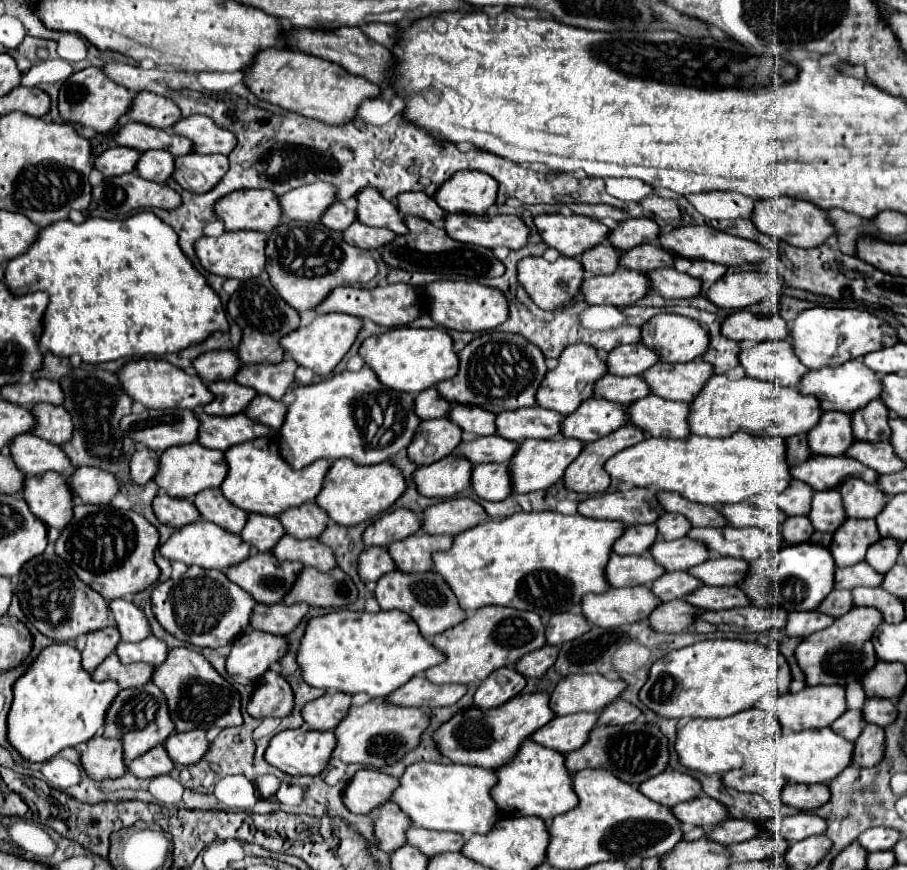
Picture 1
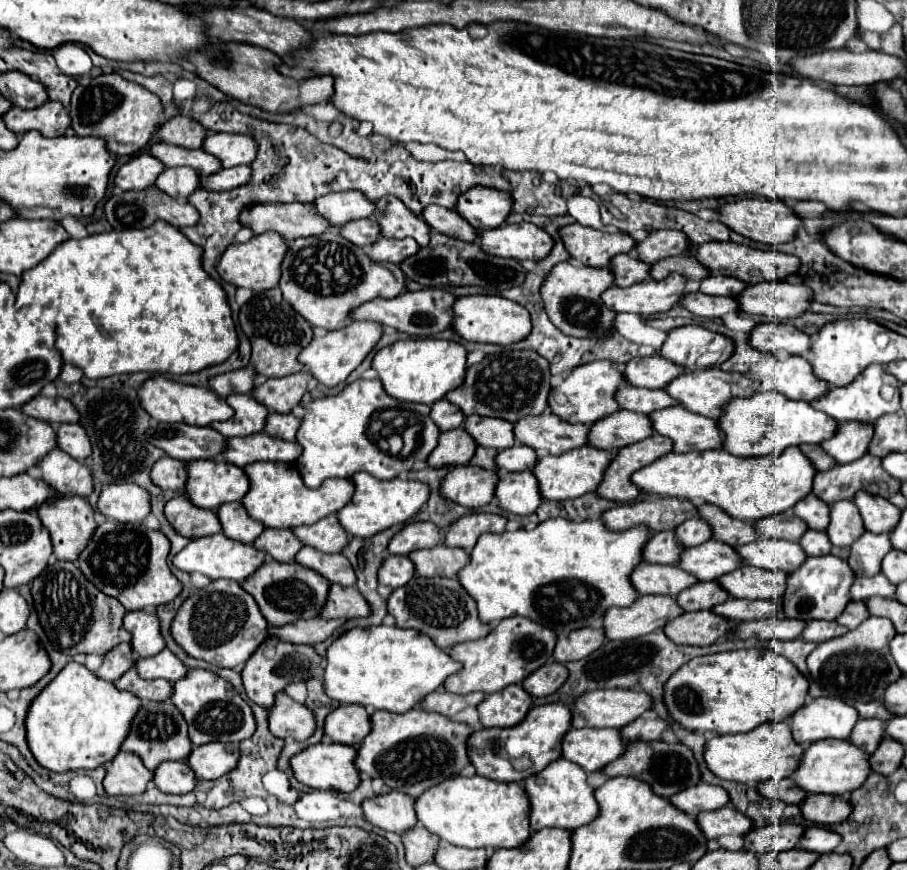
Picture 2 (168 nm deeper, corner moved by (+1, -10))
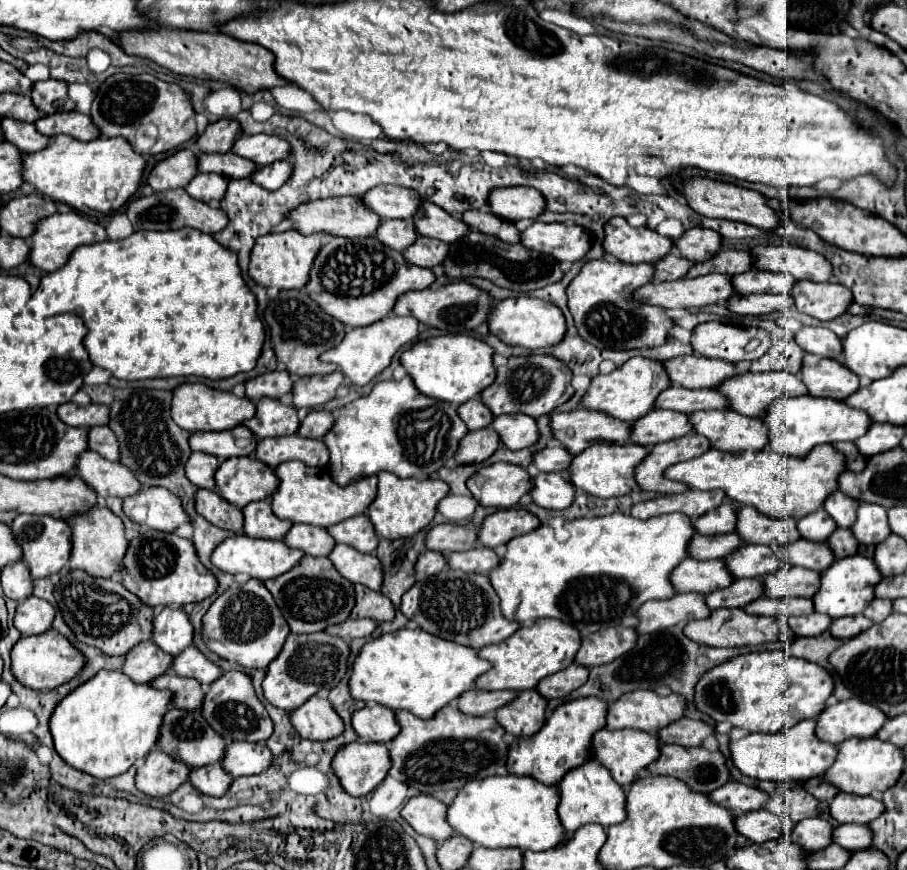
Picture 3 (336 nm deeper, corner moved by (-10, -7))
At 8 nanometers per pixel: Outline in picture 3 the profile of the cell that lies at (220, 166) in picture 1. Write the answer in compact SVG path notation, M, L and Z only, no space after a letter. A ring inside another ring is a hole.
M281 160L281 162L273 162L269 166L257 168L251 176L251 180L259 186L263 186L265 190L277 190L281 188L289 176L293 174L293 164L289 164L289 160Z

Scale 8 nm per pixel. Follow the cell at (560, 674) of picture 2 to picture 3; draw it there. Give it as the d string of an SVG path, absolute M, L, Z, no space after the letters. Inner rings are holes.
M571 664L563 672L555 672L553 676L545 676L545 680L539 682L537 690L547 700L549 698L565 698L567 694L571 694L573 690L583 686L587 682L587 676L589 676L589 670L585 666Z

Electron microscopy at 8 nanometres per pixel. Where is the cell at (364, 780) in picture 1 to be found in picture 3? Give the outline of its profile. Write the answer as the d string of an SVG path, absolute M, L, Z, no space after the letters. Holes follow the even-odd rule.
M419 794L405 804L405 808L401 810L401 816L413 826L417 834L423 834L435 842L441 842L457 834L449 826L449 822L445 822L445 812L447 812L447 806L443 802L439 802L429 794Z

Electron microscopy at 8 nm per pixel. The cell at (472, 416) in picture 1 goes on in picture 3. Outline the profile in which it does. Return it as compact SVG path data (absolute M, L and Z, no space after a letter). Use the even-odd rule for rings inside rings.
M503 414L493 420L493 428L509 450L523 450L539 442L539 428L535 418L527 414Z

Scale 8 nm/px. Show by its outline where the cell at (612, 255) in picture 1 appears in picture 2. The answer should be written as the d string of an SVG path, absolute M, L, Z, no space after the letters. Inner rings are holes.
M622 253L622 255L616 255L610 261L608 269L614 275L614 285L618 285L618 287L630 287L634 283L640 283L640 281L648 279L650 265L642 263L640 259L634 259L628 253Z

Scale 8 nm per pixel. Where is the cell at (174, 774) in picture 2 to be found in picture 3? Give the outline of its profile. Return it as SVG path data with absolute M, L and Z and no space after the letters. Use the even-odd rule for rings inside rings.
M221 762L209 764L197 770L191 770L189 780L195 784L195 788L207 796L223 796L229 790L229 784L233 784L233 776L223 770Z

